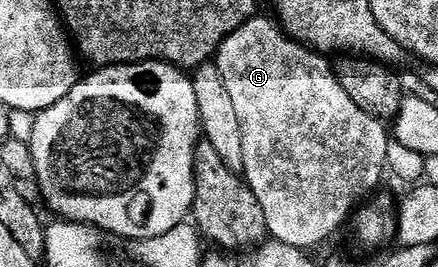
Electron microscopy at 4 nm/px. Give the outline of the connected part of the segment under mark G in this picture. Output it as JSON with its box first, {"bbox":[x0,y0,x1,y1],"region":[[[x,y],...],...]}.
{"bbox":[217,17,389,249],"region":[[[256,17],[249,20],[241,29],[232,33],[225,42],[219,46],[217,62],[219,72],[225,81],[225,89],[229,89],[229,98],[233,101],[237,121],[241,124],[241,141],[245,141],[245,165],[242,169],[242,176],[251,186],[251,191],[261,201],[261,210],[265,212],[267,222],[267,234],[274,242],[293,245],[304,249],[319,247],[326,239],[331,239],[339,231],[343,222],[352,218],[353,212],[368,198],[367,194],[379,183],[379,178],[385,174],[387,167],[386,149],[389,142],[389,131],[382,122],[374,119],[365,109],[357,109],[357,104],[350,99],[349,93],[341,89],[341,81],[337,81],[332,60],[326,54],[312,51],[304,43],[296,43],[282,26],[274,18],[262,19]]]}

